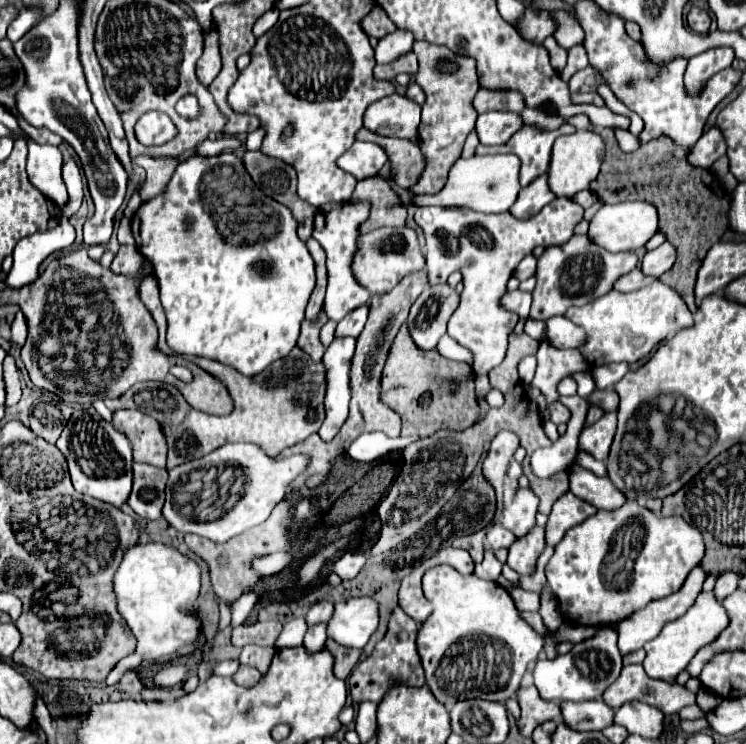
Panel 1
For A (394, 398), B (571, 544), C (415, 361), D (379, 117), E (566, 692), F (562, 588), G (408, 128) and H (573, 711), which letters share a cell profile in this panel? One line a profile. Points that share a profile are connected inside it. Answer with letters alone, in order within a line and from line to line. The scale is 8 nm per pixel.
A C
B F
D G
E
H

